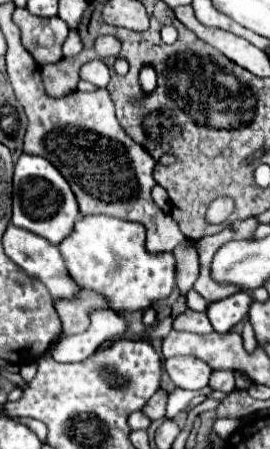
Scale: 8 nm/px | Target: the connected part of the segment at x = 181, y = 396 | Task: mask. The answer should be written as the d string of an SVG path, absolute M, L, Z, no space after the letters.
M205 386L199 391L188 391L183 389L176 389L173 392L169 393L167 406L166 406L166 418L173 418L179 412L182 412L190 403L192 398L198 395L211 394L213 388L211 386Z

